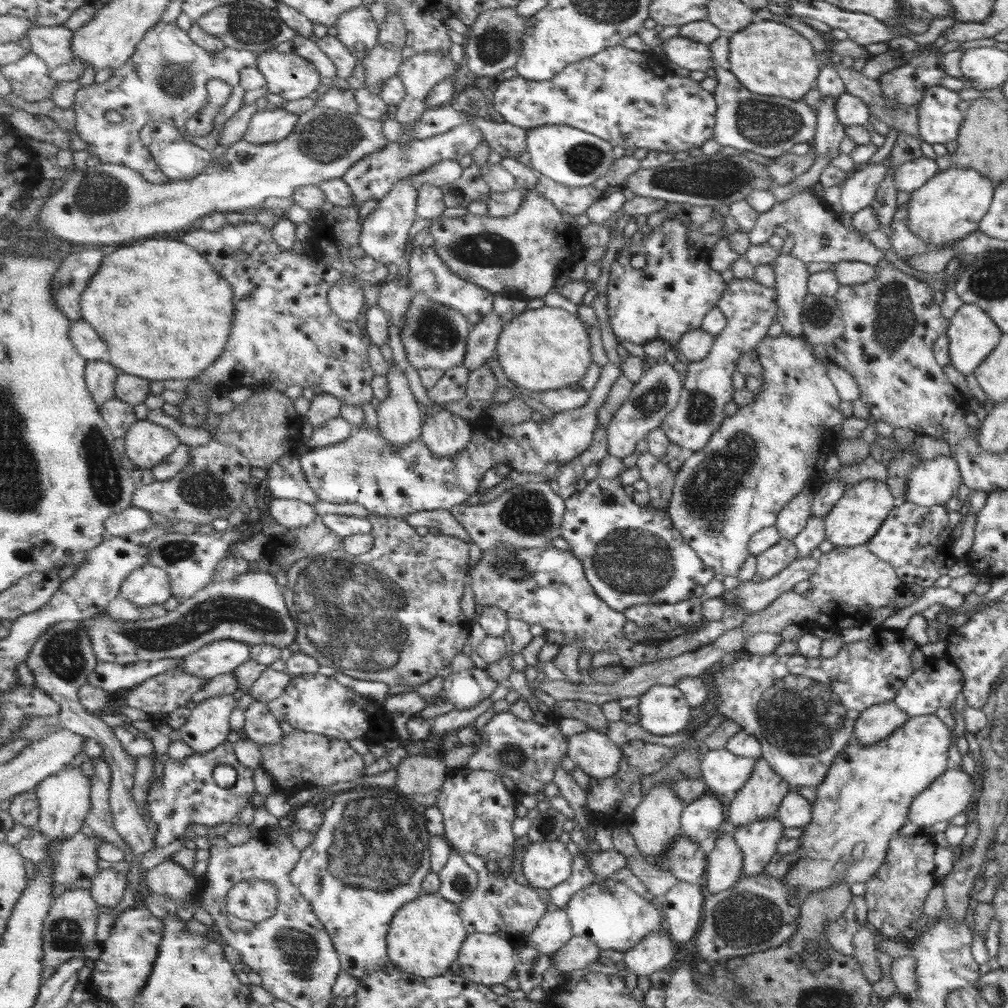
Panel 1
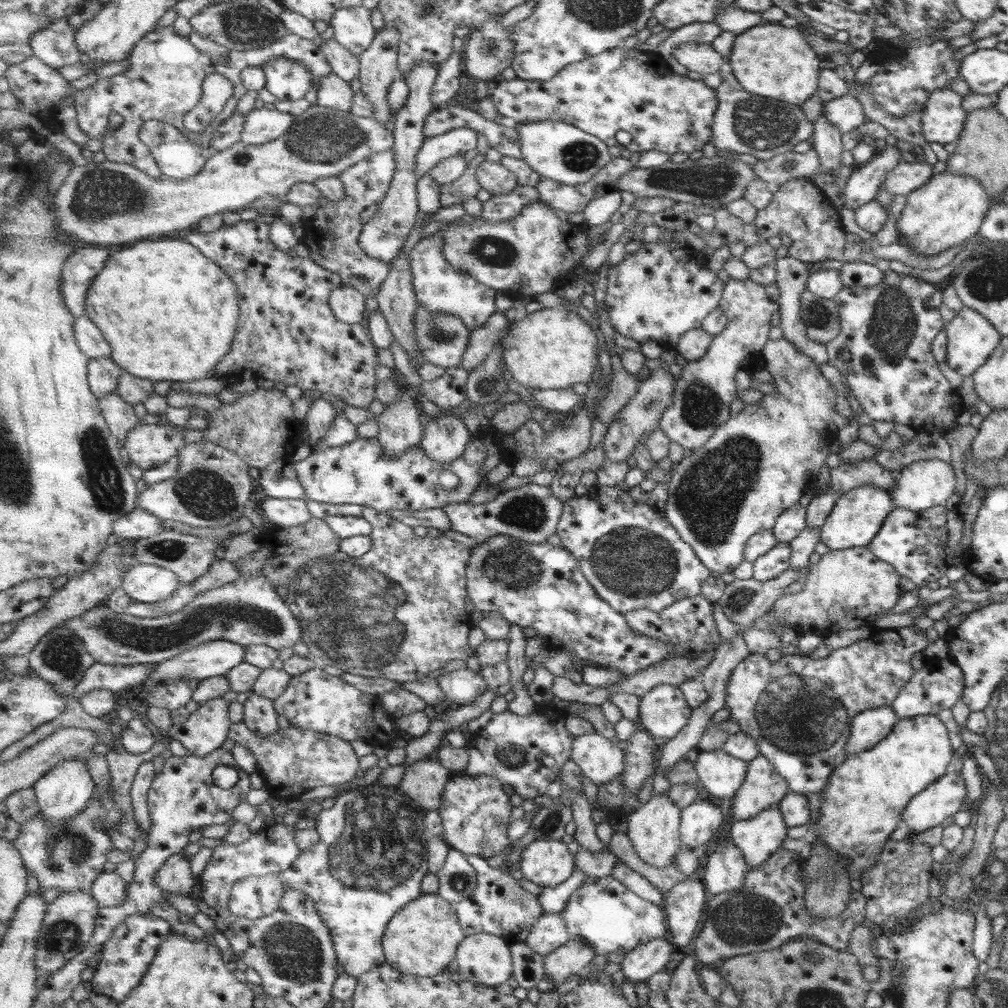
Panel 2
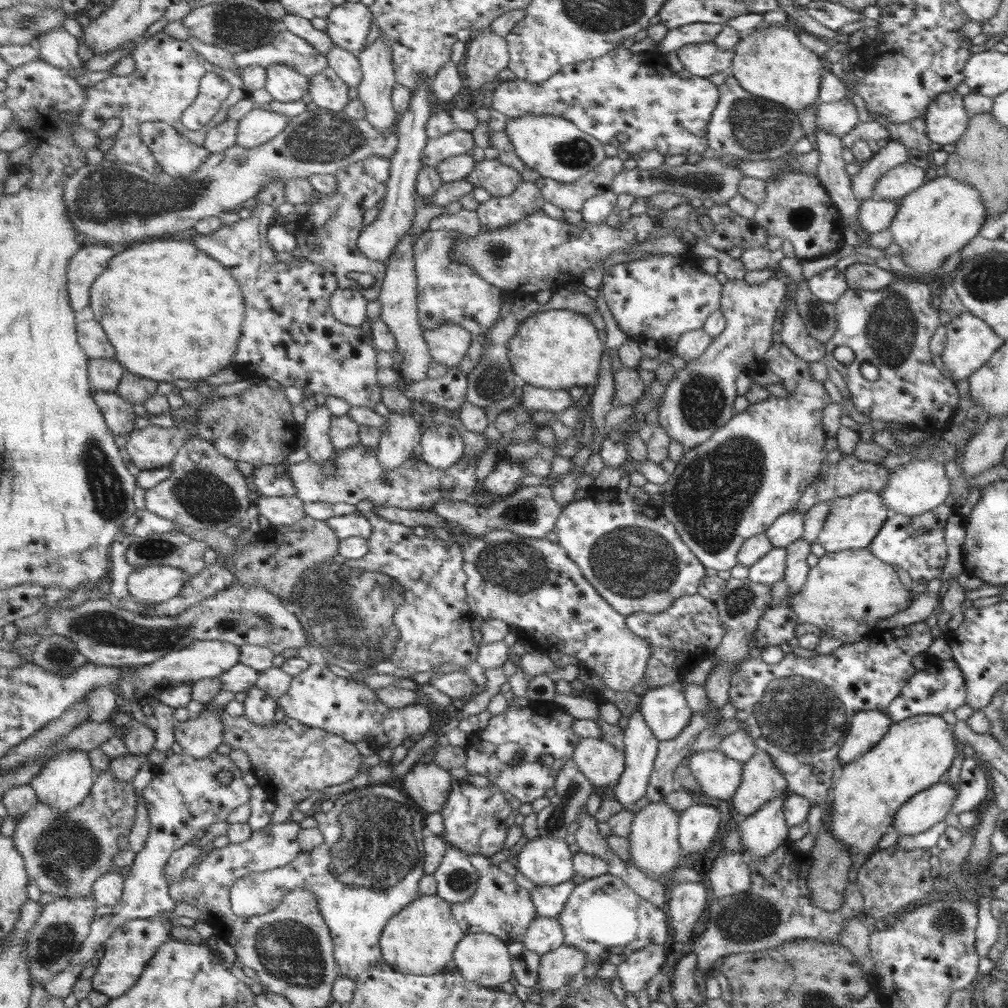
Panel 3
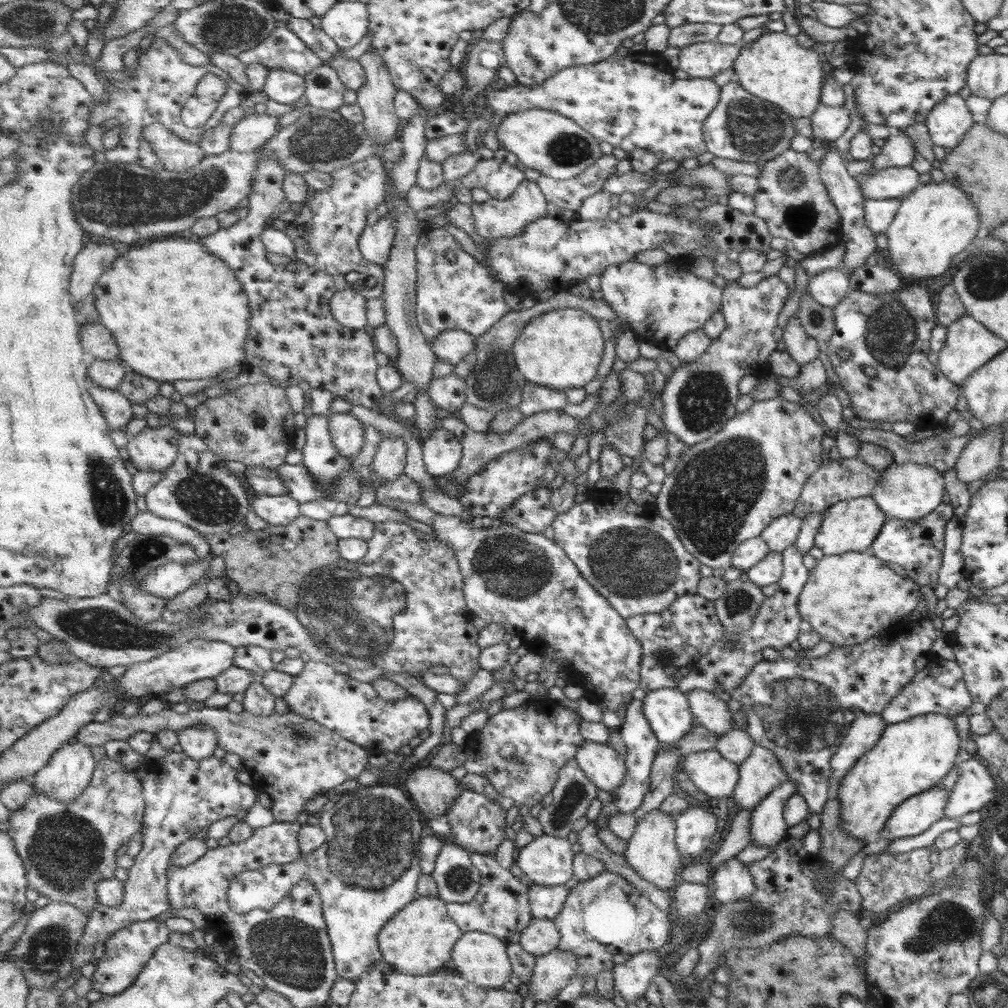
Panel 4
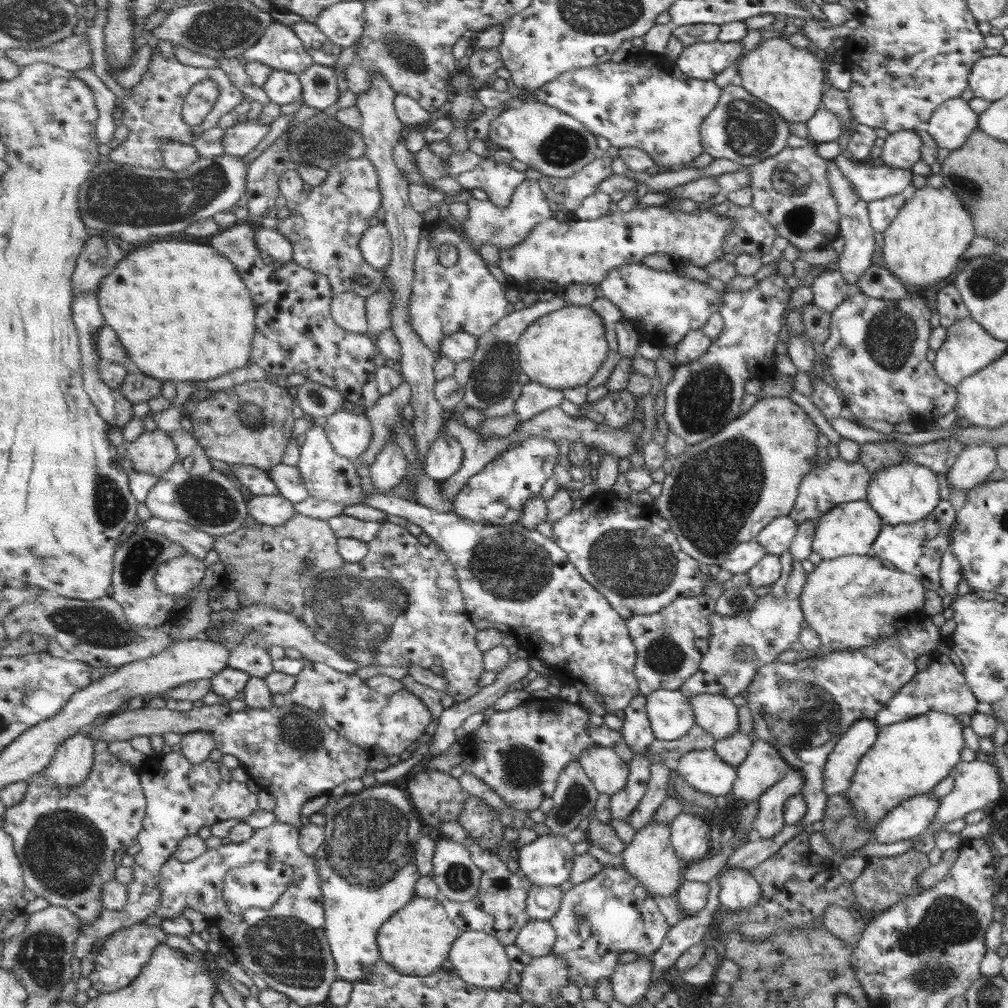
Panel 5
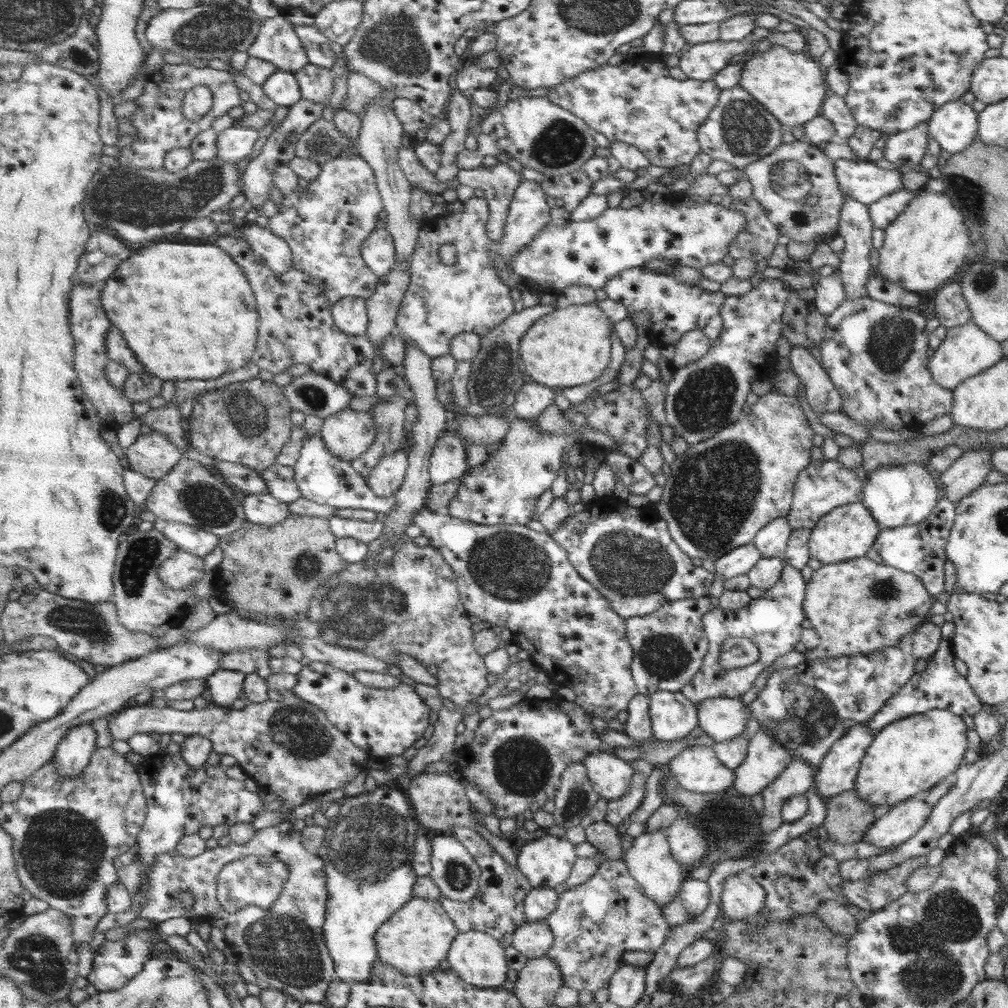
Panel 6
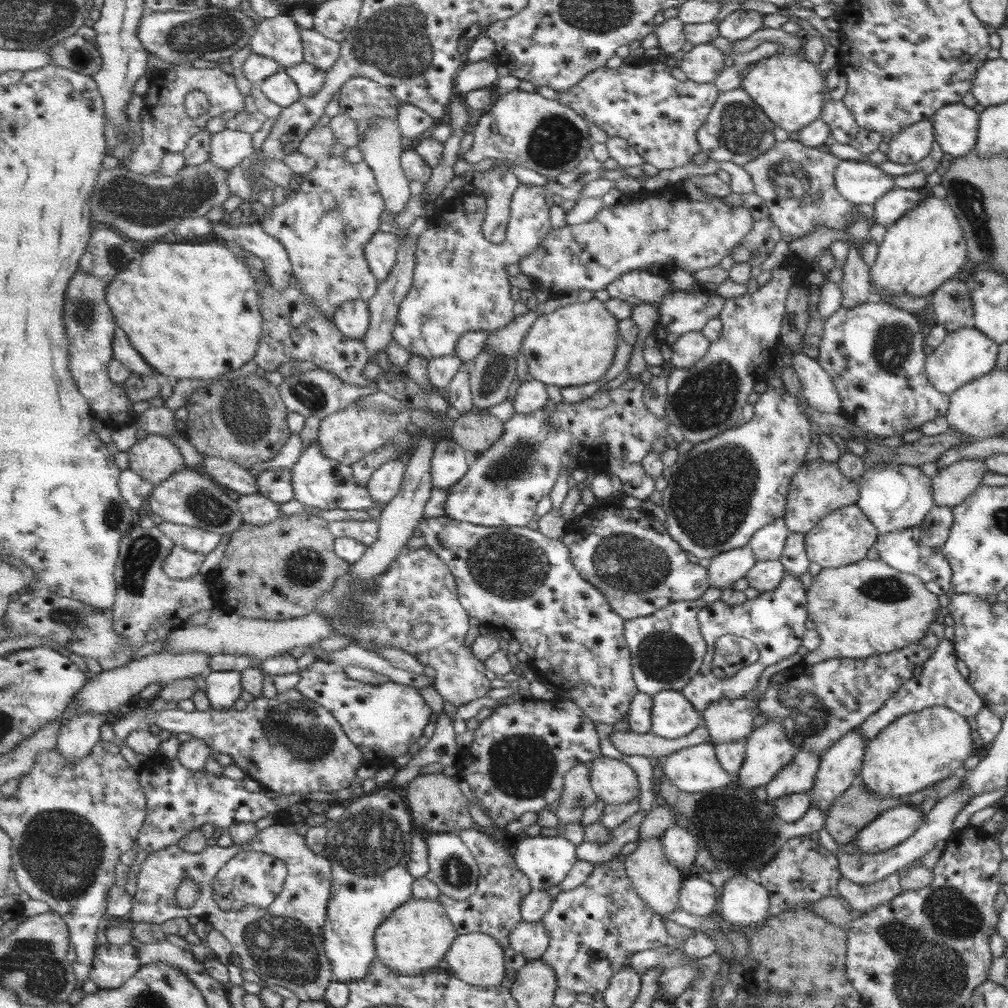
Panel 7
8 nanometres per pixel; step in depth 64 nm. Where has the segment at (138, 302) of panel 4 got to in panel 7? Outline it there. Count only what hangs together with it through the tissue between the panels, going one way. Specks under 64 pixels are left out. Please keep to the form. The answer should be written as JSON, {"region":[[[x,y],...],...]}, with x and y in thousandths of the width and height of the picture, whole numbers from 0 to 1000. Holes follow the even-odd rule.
{"region":[[[159,238],[158,240],[150,241],[150,244],[146,246],[142,251],[140,258],[132,258],[132,262],[128,262],[128,266],[124,266],[124,270],[120,268],[118,272],[109,278],[109,282],[106,286],[106,298],[110,303],[110,309],[114,313],[114,317],[117,323],[119,323],[132,340],[132,344],[144,354],[144,358],[148,358],[150,364],[154,368],[158,368],[167,377],[176,377],[180,375],[189,375],[195,377],[214,377],[220,375],[225,369],[229,367],[237,367],[239,363],[243,363],[247,357],[252,357],[255,348],[257,347],[257,341],[259,339],[259,333],[261,333],[261,313],[259,313],[258,303],[258,289],[255,286],[255,279],[251,275],[251,271],[247,264],[241,259],[237,258],[219,238],[207,241],[173,241],[164,240]]]}

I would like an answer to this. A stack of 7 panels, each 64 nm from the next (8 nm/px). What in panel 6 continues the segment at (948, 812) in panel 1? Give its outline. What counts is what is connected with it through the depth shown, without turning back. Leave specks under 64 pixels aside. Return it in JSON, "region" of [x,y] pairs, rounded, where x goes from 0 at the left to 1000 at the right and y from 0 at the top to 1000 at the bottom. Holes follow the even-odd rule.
{"region":[[[900,792],[875,804],[862,818],[856,834],[870,841],[882,841],[898,835],[922,811],[924,800],[916,794]]]}

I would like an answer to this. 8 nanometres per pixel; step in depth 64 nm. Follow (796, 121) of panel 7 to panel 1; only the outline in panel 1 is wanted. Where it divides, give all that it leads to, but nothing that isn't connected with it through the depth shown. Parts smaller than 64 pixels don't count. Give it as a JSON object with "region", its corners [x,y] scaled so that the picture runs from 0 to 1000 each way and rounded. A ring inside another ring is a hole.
{"region":[[[767,21],[744,23],[735,29],[724,36],[720,68],[747,93],[781,99],[797,97],[814,66],[803,42],[787,28]]]}

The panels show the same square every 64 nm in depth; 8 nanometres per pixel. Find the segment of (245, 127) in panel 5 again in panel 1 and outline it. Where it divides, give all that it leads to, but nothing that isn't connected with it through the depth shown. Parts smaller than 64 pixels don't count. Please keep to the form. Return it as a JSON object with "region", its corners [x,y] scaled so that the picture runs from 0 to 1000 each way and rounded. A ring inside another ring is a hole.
{"region":[[[259,106],[253,111],[242,138],[251,143],[267,143],[284,138],[296,123],[297,115],[284,108],[263,109]]]}

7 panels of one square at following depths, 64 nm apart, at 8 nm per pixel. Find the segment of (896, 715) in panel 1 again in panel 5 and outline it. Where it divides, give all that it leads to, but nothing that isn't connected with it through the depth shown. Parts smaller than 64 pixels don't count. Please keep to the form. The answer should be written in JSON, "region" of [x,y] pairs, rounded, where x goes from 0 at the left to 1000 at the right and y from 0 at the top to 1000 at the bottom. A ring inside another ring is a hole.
{"region":[[[854,712],[842,719],[818,753],[814,767],[816,788],[832,789],[842,782],[850,756],[868,737],[869,731],[870,720],[864,712]]]}

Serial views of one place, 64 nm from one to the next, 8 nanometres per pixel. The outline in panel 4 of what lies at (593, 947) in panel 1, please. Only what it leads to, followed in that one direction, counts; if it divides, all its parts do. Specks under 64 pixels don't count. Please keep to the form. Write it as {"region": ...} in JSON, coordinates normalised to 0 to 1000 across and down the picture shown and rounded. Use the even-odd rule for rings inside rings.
{"region":[[[553,941],[545,947],[533,949],[524,977],[524,988],[532,995],[554,991],[556,983],[564,978],[571,968],[571,963],[571,949],[567,945]]]}

